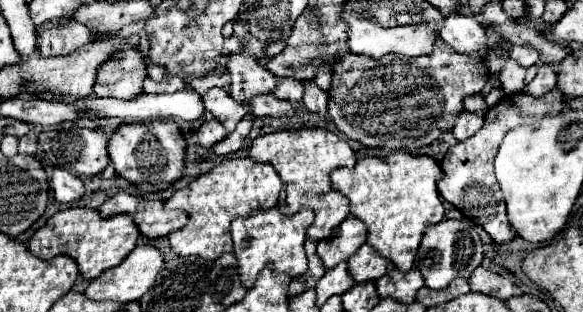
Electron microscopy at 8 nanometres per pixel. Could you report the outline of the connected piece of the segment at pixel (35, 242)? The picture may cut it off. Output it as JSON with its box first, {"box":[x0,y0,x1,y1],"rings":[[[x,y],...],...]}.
{"box":[28,207,140,279],"rings":[[[70,207],[54,213],[42,229],[38,229],[28,241],[28,249],[42,259],[52,259],[56,255],[70,255],[78,263],[84,277],[94,279],[110,267],[116,267],[134,247],[140,233],[130,221],[130,215],[120,213],[114,217],[102,217],[96,209]]]}

